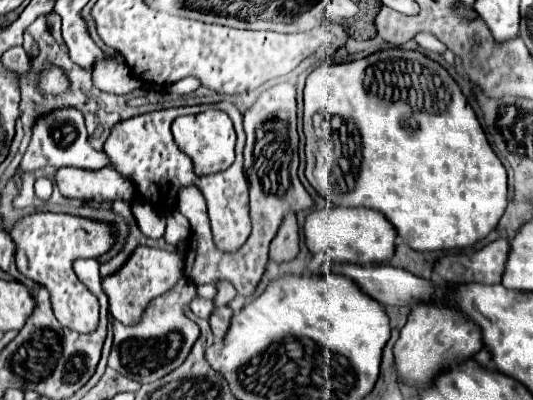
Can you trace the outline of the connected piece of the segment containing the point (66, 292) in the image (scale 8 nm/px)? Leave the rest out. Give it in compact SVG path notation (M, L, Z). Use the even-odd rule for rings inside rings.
M32 213L16 223L16 267L24 277L46 287L54 317L62 327L78 333L90 333L98 327L98 299L76 277L72 263L74 259L97 259L107 253L116 243L114 233L110 223L68 213Z

